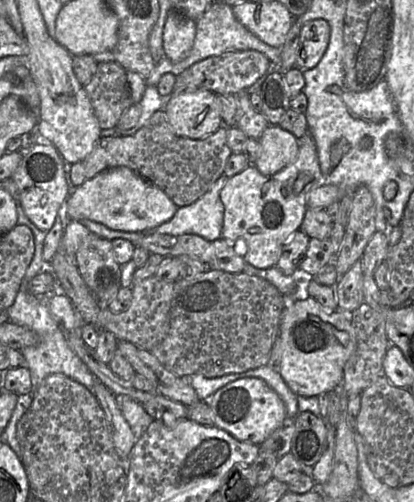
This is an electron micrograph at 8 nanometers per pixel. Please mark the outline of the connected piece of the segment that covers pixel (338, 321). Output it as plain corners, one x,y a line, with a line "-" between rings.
288,297
278,336
282,349
279,373
297,396
318,397
328,394
343,382
344,366
357,344
352,312
339,309
327,312
312,297
303,300

